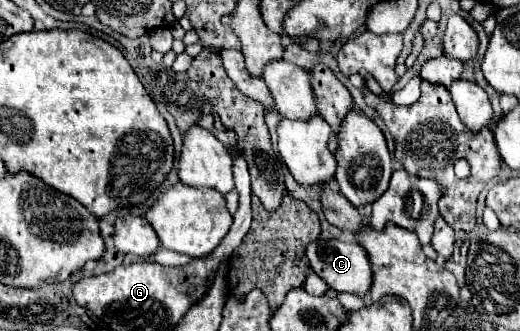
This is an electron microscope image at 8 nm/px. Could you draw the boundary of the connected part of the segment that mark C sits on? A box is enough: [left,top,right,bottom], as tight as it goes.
[307,238,371,296]

